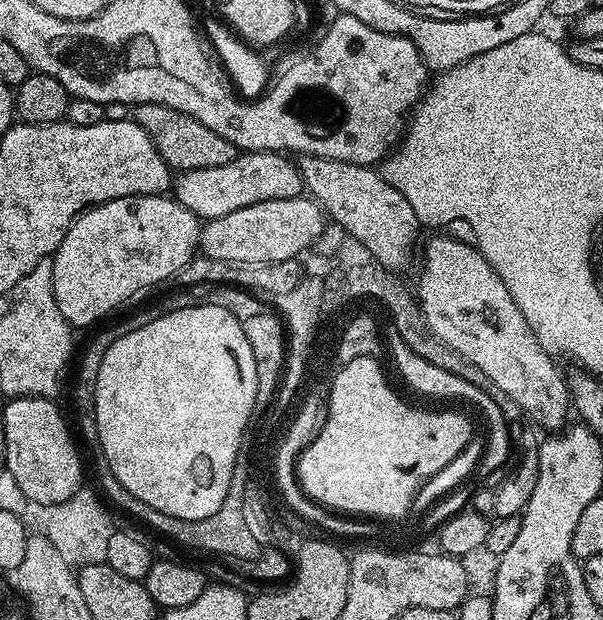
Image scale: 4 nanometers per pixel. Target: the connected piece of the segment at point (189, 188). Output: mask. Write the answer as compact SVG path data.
M244 152L226 162L226 166L181 172L174 180L174 198L204 222L222 218L222 214L234 214L234 210L254 206L254 202L294 198L305 191L304 180L299 167L288 160L291 159L279 152Z

